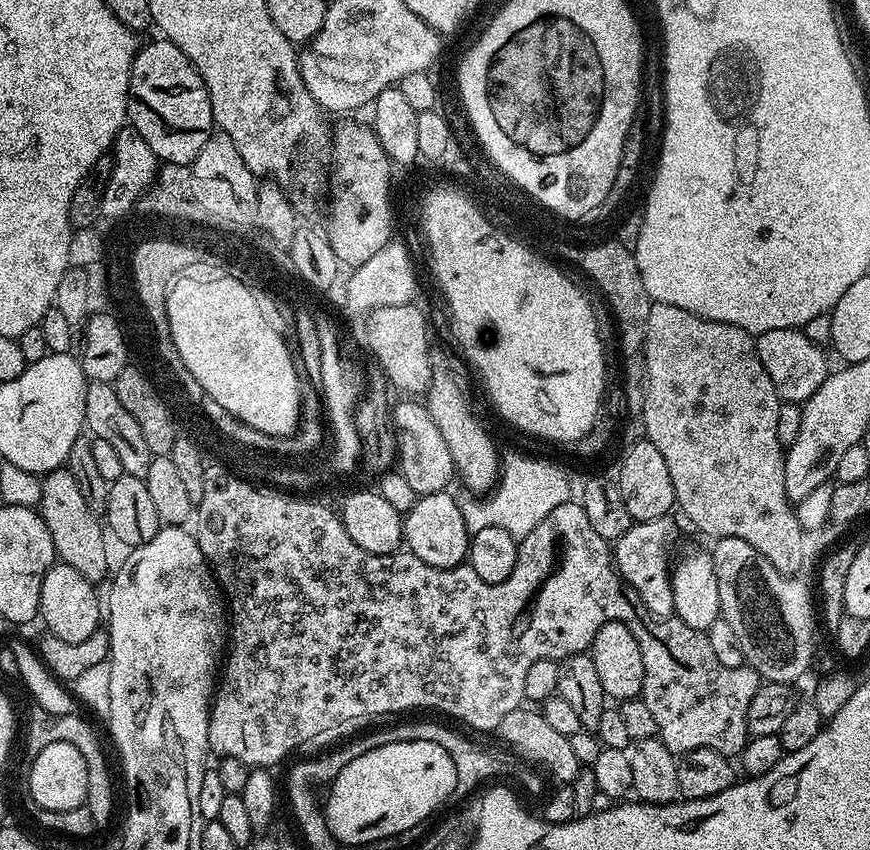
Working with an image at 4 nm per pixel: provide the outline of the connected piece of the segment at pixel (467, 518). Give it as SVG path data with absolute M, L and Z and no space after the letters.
M507 456L502 460L500 475L495 488L483 498L466 498L460 500L462 518L466 522L469 533L487 527L502 527L512 536L522 538L554 510L554 506L569 503L568 480L564 472L556 464L548 460L535 460L532 456Z

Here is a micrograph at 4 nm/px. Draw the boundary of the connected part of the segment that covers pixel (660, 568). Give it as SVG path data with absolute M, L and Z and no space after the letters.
M671 519L642 520L634 522L622 538L614 541L614 563L616 571L634 590L638 590L638 598L648 606L650 614L655 616L671 616L674 609L672 593L672 572L668 568L668 543L672 540Z

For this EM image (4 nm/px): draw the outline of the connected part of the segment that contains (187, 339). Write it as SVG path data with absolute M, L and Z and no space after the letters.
M176 280L168 289L168 314L174 346L186 370L194 374L194 382L198 382L206 396L234 418L246 422L246 426L266 435L288 438L295 433L301 413L302 389L296 377L296 364L288 353L289 341L272 336L272 328L260 320L260 311L252 296L248 296L240 284L232 284L232 280L220 280L220 284L189 284L187 280Z

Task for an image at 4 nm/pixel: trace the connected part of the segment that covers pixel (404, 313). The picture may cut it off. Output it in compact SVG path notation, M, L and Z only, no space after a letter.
M415 303L399 304L398 306L386 306L377 308L375 312L367 317L368 344L372 347L375 363L379 364L382 371L388 376L389 385L393 389L401 388L404 394L416 394L412 392L427 393L434 375L432 368L432 352L428 349L428 338L430 339L429 317L425 309L416 308Z

